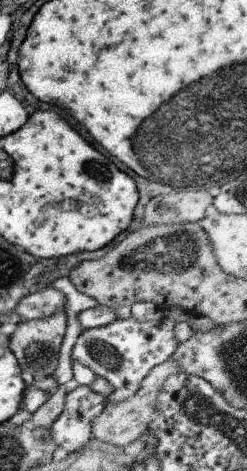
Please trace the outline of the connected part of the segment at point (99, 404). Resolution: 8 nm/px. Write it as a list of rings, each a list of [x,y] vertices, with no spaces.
[[[73,385],[65,396],[64,408],[60,417],[50,427],[51,439],[56,448],[59,447],[71,455],[85,449],[93,438],[92,421],[105,409],[106,404],[107,399],[93,392],[89,386]]]

